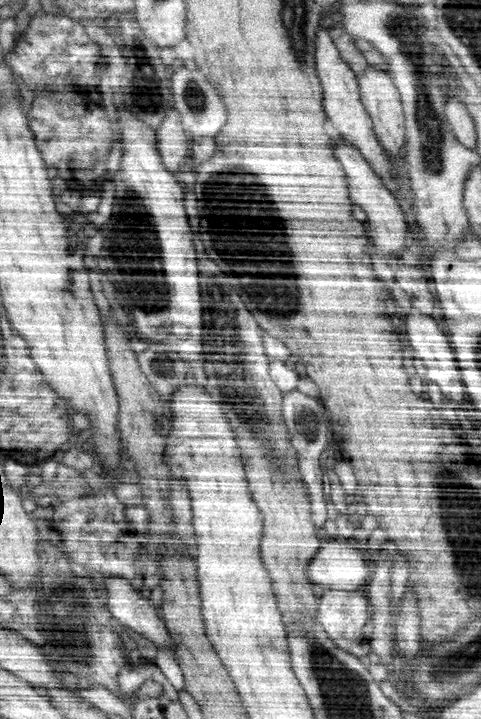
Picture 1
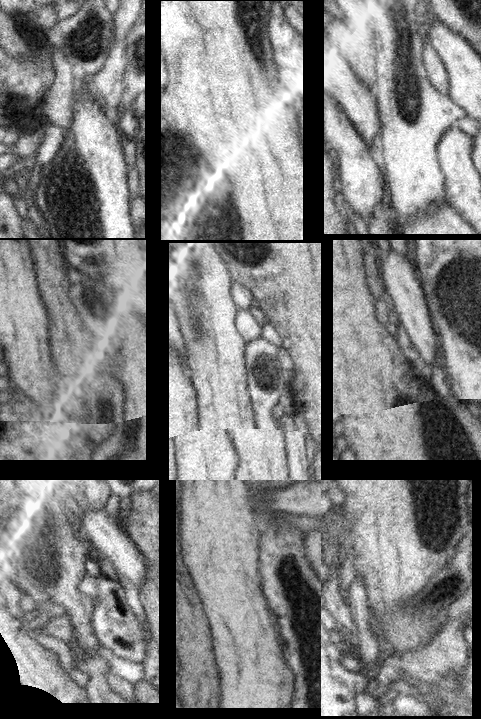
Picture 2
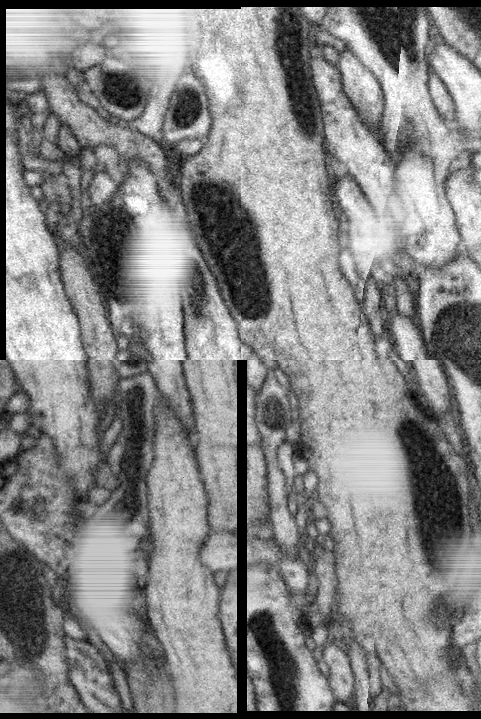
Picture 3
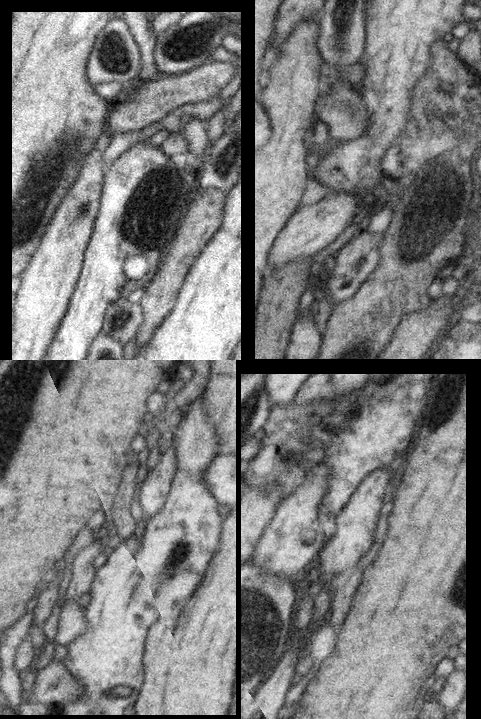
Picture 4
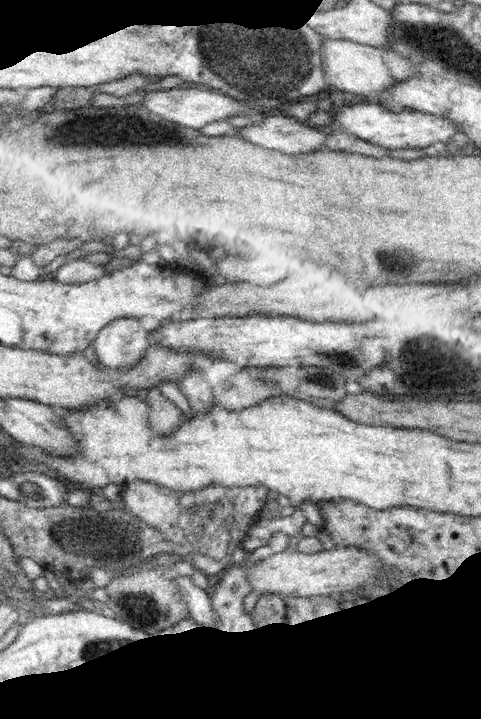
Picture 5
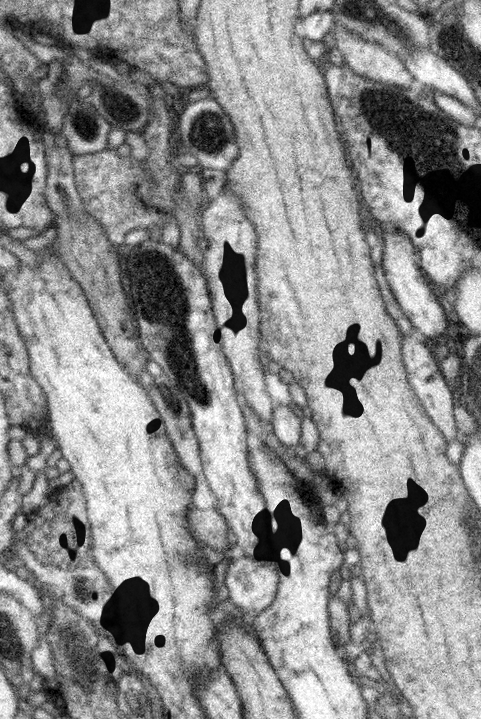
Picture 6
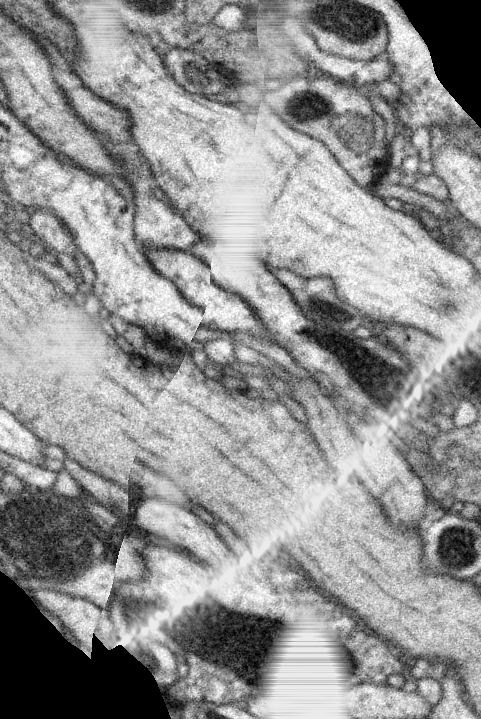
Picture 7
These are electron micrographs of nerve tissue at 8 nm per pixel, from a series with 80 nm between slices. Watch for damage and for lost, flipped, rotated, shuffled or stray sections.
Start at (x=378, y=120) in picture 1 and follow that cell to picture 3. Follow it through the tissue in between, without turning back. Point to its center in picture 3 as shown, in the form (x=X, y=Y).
(x=363, y=91)

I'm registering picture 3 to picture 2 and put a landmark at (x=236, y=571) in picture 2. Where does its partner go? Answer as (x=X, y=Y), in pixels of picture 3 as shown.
(x=200, y=627)

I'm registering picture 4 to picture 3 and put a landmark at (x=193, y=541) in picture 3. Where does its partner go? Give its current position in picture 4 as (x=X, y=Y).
(x=271, y=117)

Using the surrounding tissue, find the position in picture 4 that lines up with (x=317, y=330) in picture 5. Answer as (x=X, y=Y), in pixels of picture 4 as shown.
(x=69, y=312)

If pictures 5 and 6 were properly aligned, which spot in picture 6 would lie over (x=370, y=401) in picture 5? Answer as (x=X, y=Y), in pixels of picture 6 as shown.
(x=136, y=354)

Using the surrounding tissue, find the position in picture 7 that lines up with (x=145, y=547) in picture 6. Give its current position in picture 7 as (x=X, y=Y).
(x=277, y=176)

